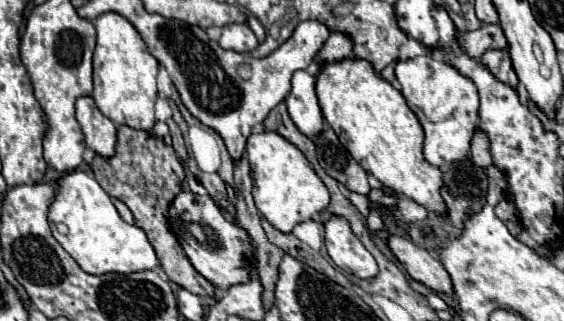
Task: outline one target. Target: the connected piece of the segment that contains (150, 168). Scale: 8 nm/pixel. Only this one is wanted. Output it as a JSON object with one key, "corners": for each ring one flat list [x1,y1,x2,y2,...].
{"corners":[[121,125,117,129,117,147,113,157,101,157,95,155,91,163,95,179,101,183,101,187,115,199,121,199,133,213,135,225,145,231,151,247,157,253,157,259,161,263,161,269,165,275,181,285,183,289,207,297,213,295,213,285,199,275,191,261,187,259,183,247,179,245,177,237,173,235,169,227,169,207,175,199,175,195,181,191,181,183,185,181,185,169,171,145,163,143,163,137,155,137,151,131,137,131,133,127]]}

